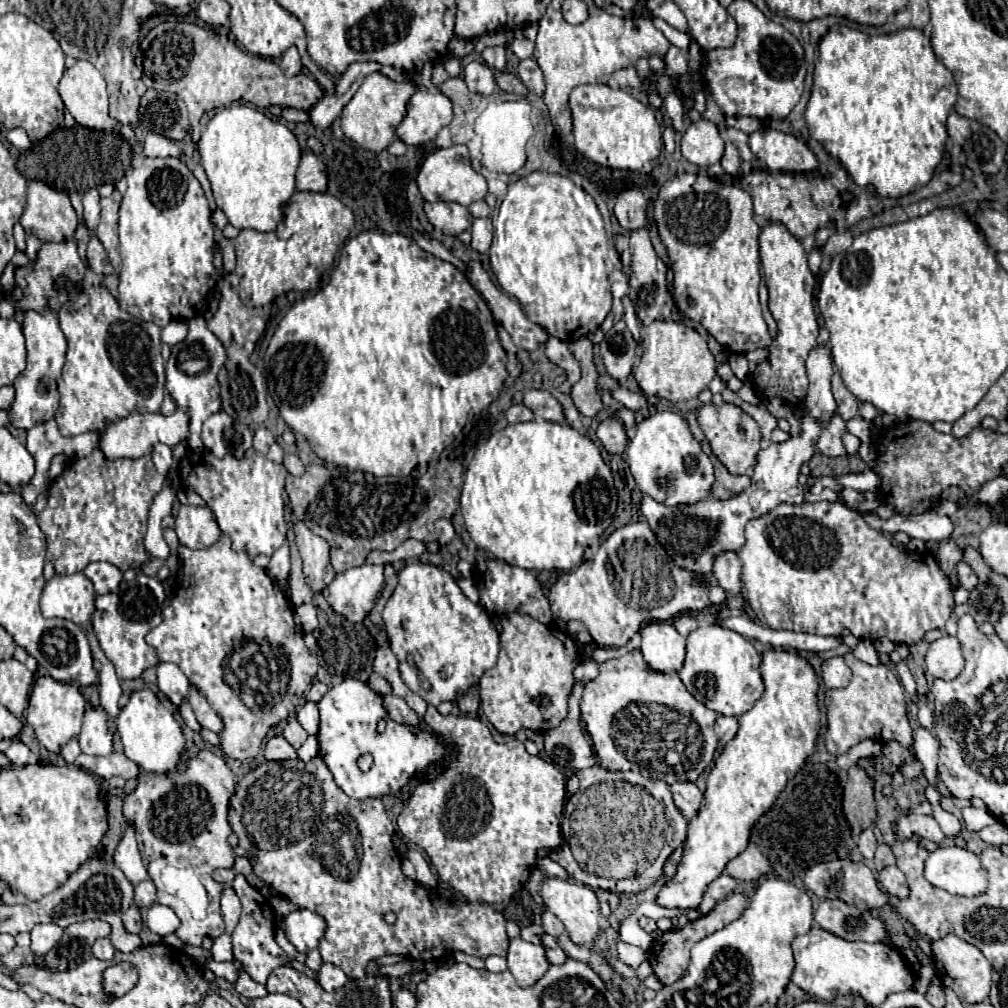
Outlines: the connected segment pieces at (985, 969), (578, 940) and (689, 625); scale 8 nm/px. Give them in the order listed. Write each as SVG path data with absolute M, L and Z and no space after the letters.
M948 934L936 942L932 942L932 954L936 962L936 976L946 988L952 988L962 1004L978 1004L984 1002L990 994L990 984L992 984L992 964L984 958L984 954L968 944L966 940Z
M548 878L542 886L542 898L548 906L548 910L558 918L562 920L562 924L566 926L568 934L570 934L570 940L574 944L580 944L580 946L588 946L592 948L594 944L594 938L600 930L600 906L598 906L598 898L594 894L592 888L584 886L584 884L576 884L572 880L560 880L560 878Z
M680 616L680 618L674 622L674 626L676 626L676 630L678 630L682 636L688 636L692 630L698 628L698 622L692 620L690 616Z

